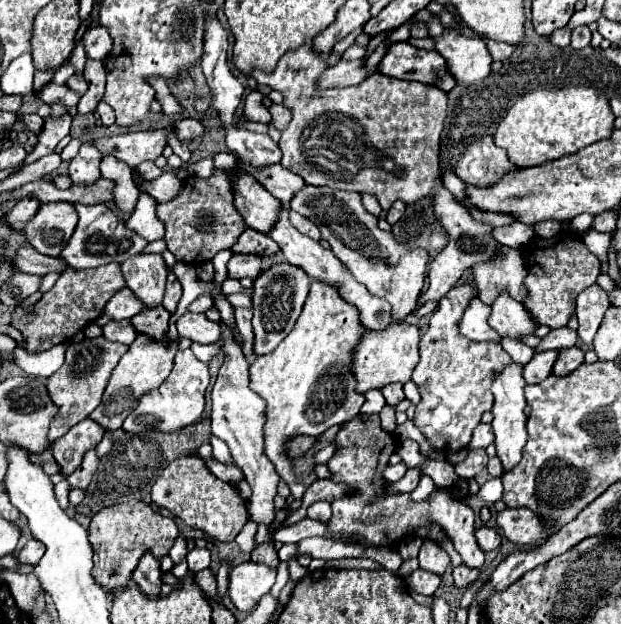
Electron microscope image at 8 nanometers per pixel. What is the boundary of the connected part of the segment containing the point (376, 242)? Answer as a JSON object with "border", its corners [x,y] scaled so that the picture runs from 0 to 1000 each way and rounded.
{"border":[[[494,296],[469,319],[465,332],[510,357],[517,380],[530,386],[533,402],[552,418],[552,425],[559,425],[572,450],[588,457],[597,473],[620,479],[633,492],[633,514],[649,514],[671,492],[671,479],[684,454],[691,405],[639,386],[633,373],[614,370],[607,361],[610,351],[585,332],[578,309]]]}

